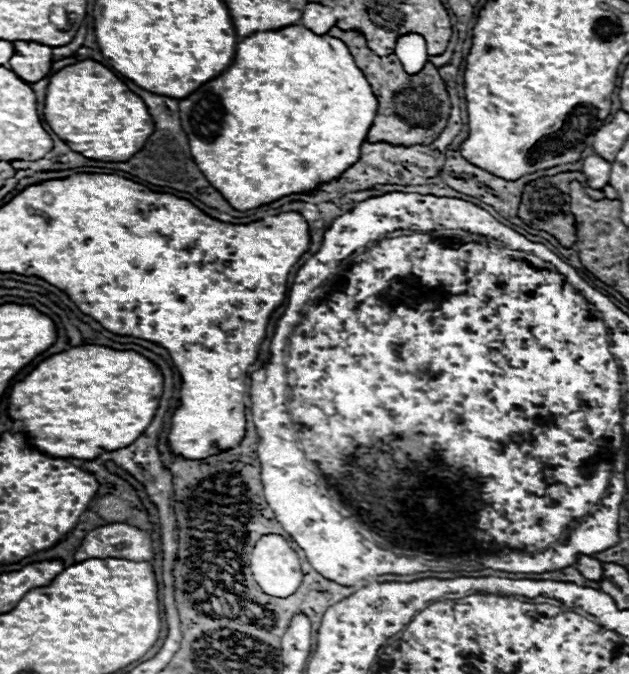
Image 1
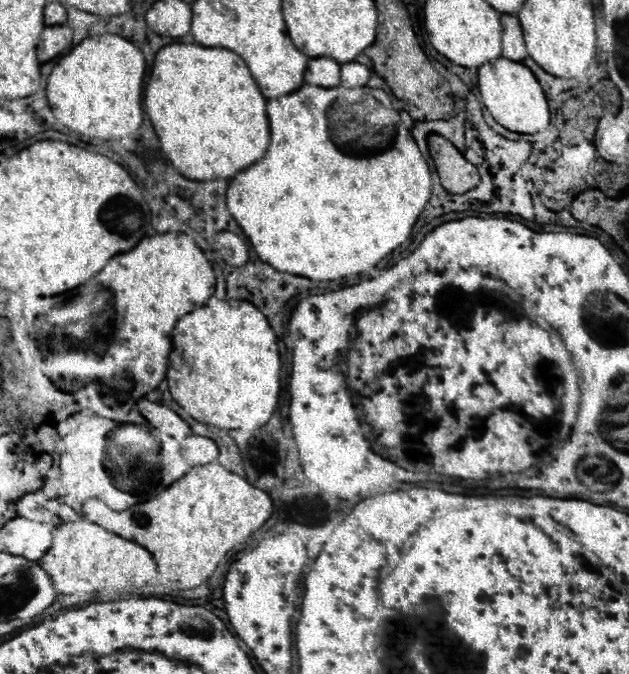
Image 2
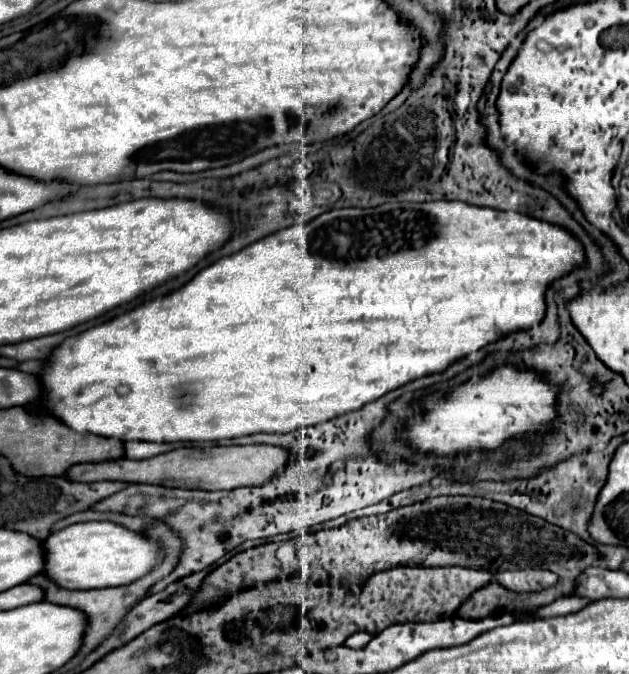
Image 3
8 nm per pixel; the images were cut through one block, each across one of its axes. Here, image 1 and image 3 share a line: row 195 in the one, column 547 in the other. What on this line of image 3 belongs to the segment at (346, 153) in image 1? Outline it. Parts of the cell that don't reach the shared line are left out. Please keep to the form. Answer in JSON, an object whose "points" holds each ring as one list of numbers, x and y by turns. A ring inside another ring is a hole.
{"points":[[460,200,436,202,388,202,376,208,334,208,306,224,284,228,264,240,258,240,236,254,224,256,200,270,180,290,136,306,134,310,90,328,78,336,66,338,52,354,42,372,46,400,40,404,54,412,64,424,78,432,112,436,120,440,148,442,184,442,184,440,224,440,256,432,292,432,302,426,316,426,344,412,354,412,364,404,422,376,444,372,482,346,496,342,512,332,534,328,546,314,546,290,564,274,580,268,586,260,580,240,558,224,544,224,518,212,496,212,494,208,472,208]]}

